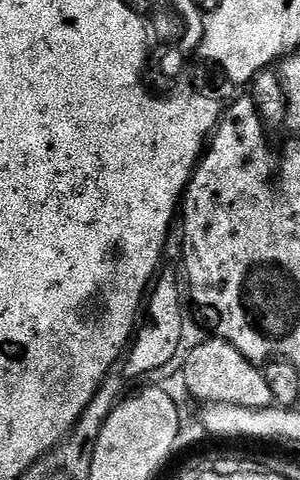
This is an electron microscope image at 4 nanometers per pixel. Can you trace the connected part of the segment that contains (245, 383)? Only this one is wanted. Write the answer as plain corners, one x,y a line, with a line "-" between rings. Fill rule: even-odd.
207,338
202,344
196,344
193,351
188,352
181,369
187,388
208,404
232,404
246,408
269,408
275,404
273,390
269,390
269,382
265,382
263,368
249,362
241,350
237,350
229,342
218,338

